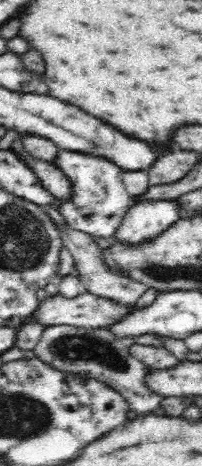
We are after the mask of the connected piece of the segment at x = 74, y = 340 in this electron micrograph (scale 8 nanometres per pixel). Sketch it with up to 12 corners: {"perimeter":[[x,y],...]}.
{"perimeter":[[51,325],[34,347],[56,369],[98,379],[152,413],[147,386],[131,337]]}

